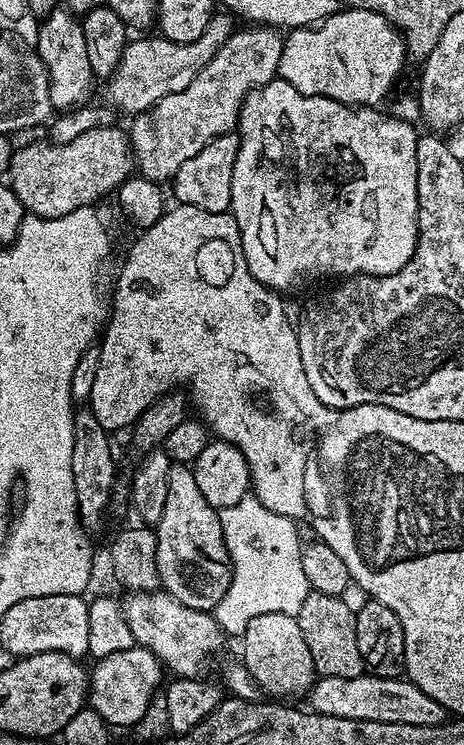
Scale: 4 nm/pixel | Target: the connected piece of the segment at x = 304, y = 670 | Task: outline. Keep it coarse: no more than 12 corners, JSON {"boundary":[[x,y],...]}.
{"boundary":[[258,614],[242,637],[261,693],[303,697],[318,673],[294,616]]}

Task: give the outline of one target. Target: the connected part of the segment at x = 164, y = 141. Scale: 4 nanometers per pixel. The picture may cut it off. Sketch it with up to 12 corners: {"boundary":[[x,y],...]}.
{"boundary":[[248,26],[130,127],[134,168],[171,181],[277,79],[284,36]]}

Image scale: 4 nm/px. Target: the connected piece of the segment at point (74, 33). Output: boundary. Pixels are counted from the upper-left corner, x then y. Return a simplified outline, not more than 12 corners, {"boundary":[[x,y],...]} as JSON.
{"boundary":[[57,6],[39,21],[34,45],[56,110],[87,105],[84,25]]}

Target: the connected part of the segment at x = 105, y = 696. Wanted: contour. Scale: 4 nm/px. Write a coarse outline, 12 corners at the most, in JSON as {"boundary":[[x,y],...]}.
{"boundary":[[139,646],[90,668],[90,707],[131,729],[162,665]]}

